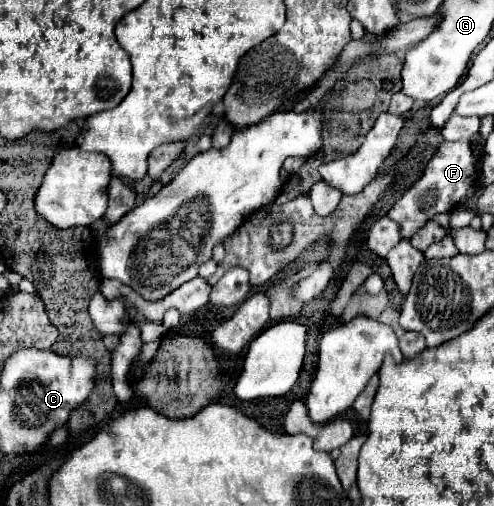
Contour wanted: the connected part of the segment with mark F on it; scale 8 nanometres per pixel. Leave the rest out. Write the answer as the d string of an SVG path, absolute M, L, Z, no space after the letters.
M456 140L456 142L442 142L436 150L434 158L428 162L422 178L390 208L388 216L400 224L400 232L404 238L412 238L412 234L426 224L428 218L440 212L450 212L456 208L470 192L470 188L478 180L476 170L476 154L472 150L470 140Z

